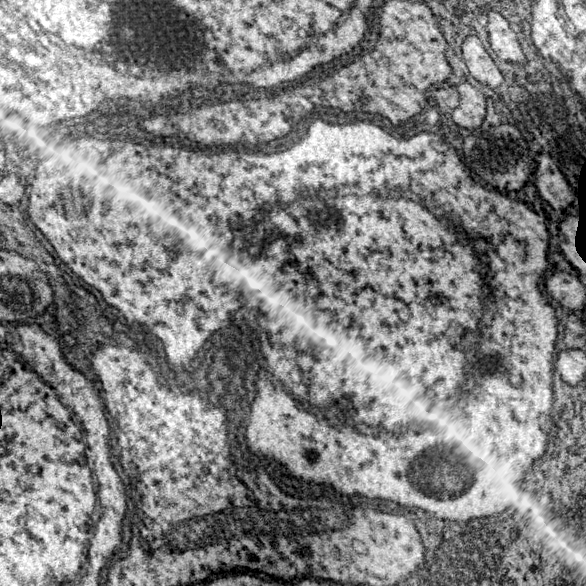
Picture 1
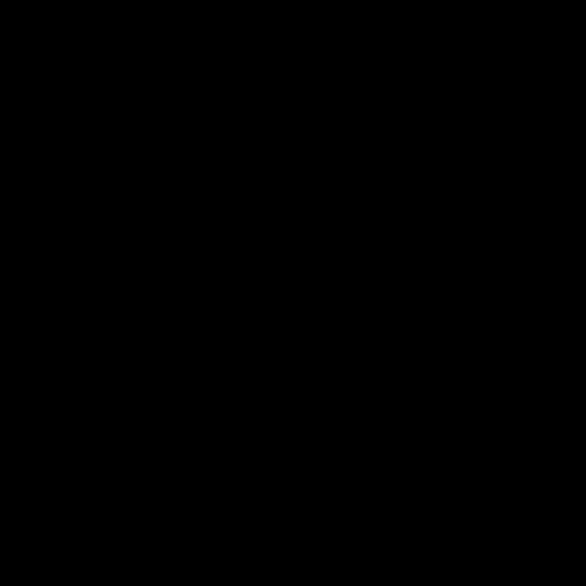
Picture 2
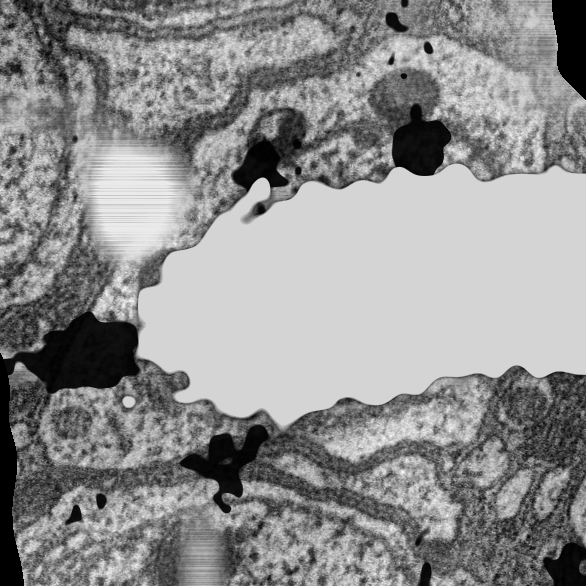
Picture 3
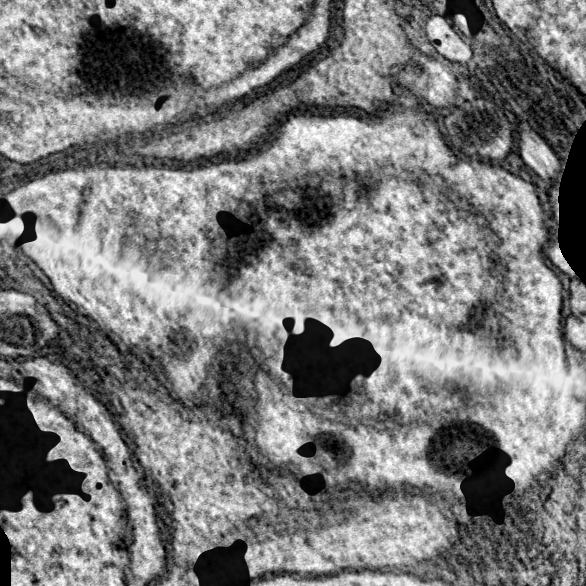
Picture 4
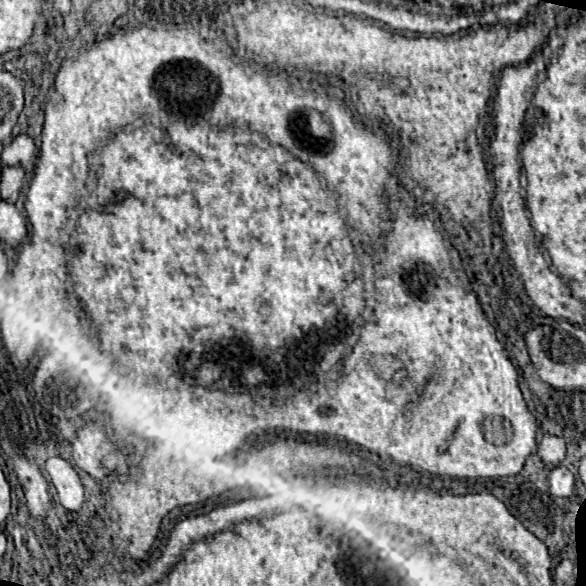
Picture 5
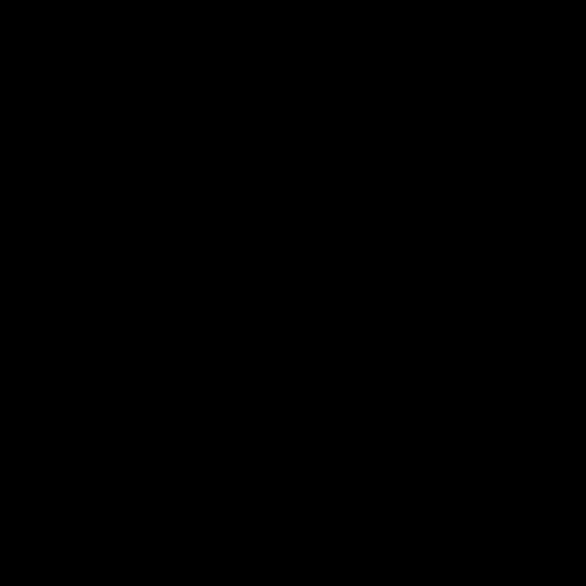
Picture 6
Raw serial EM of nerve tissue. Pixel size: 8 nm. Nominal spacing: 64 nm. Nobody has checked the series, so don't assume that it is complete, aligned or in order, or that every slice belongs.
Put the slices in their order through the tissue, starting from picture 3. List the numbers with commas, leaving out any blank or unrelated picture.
3, 5, 4, 1

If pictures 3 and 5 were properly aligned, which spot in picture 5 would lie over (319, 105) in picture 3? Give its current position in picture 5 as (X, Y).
(272, 99)

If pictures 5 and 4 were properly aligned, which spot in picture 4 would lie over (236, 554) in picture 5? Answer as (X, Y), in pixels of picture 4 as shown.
(261, 28)

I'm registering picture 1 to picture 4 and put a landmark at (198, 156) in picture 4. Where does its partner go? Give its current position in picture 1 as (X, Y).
(217, 141)

